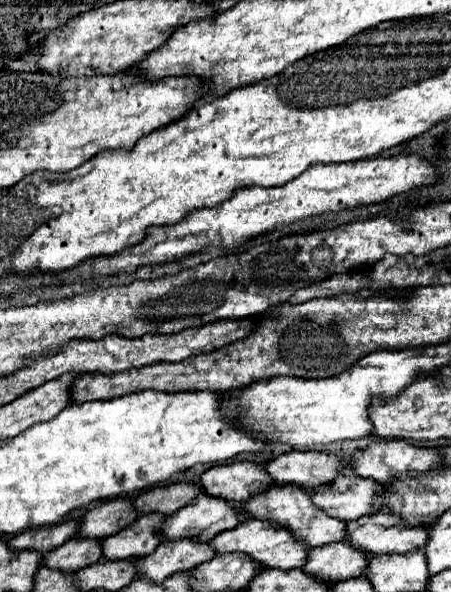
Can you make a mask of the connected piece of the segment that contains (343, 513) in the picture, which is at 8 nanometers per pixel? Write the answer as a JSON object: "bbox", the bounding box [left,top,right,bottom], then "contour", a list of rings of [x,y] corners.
{"bbox":[312,471,384,523],"contour":[[[352,471],[338,475],[330,487],[320,487],[312,499],[324,513],[346,523],[384,509],[382,491],[372,491],[372,481]]]}

